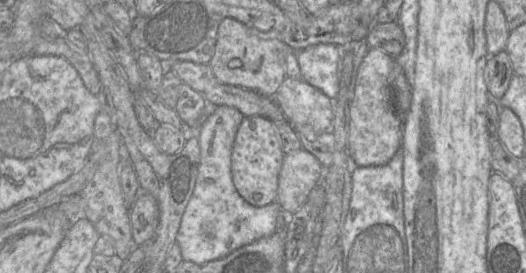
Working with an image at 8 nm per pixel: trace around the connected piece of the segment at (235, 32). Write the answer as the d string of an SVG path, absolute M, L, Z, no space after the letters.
M224 18L219 24L215 52L208 64L220 83L239 86L273 98L286 77L288 49L288 45L277 39L261 39L241 22Z

